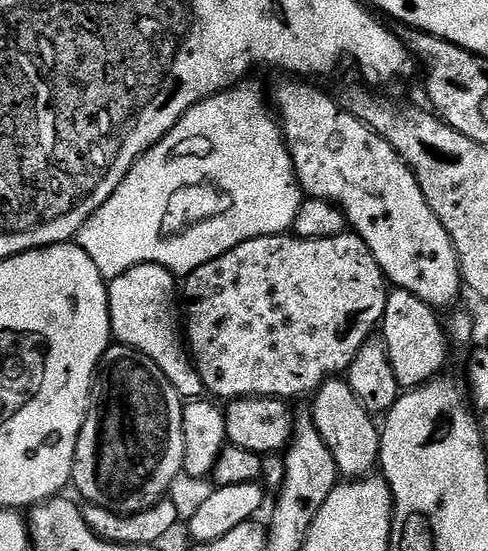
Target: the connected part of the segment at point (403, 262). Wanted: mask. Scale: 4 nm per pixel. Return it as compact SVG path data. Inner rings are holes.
M285 80L289 82L281 82L273 90L273 102L271 98L271 106L275 111L276 117L279 119L281 133L285 135L285 143L289 149L289 155L293 161L293 170L297 173L297 183L301 185L302 191L308 197L322 198L328 202L336 202L341 207L341 211L345 214L346 223L351 227L352 233L359 235L367 244L367 248L371 248L371 256L375 256L375 260L379 264L379 268L385 274L385 280L390 287L406 290L415 296L419 296L419 300L423 300L434 308L440 306L449 306L463 291L463 283L461 280L461 269L459 268L459 260L457 253L453 247L451 236L447 232L447 228L443 228L443 224L439 224L439 216L435 216L435 212L431 212L431 204L427 204L427 200L423 196L423 192L419 188L417 178L413 175L413 170L407 165L401 157L395 152L395 148L386 138L380 136L366 126L364 122L359 121L353 114L349 113L336 97L333 98L309 80Z

